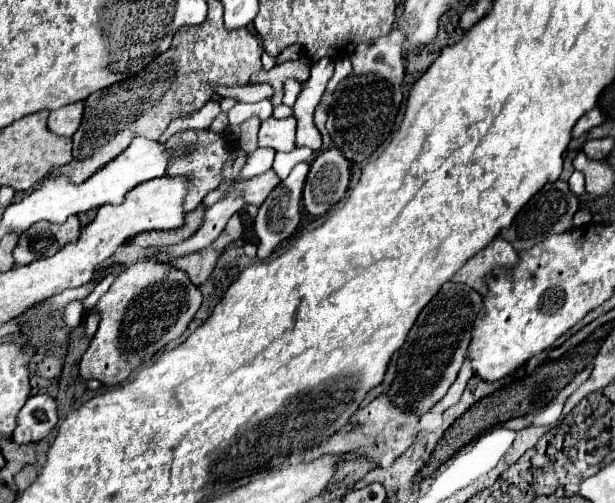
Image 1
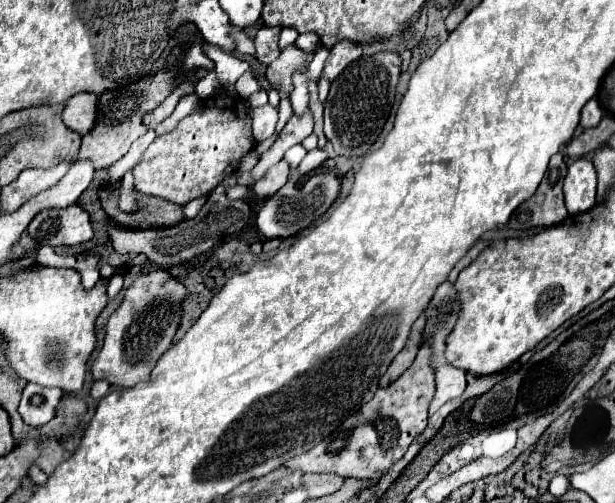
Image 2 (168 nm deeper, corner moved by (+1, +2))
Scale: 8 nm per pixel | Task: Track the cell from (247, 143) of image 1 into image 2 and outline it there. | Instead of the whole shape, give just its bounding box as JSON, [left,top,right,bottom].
[235,70,260,94]

